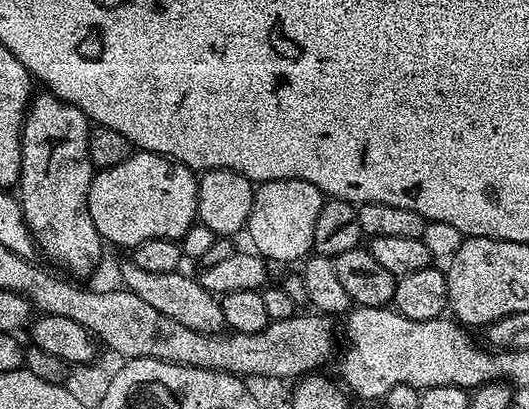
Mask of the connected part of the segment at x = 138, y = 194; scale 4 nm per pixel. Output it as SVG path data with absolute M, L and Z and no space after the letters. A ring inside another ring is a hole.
M134 151L124 163L95 172L88 191L88 211L103 242L133 247L148 239L178 241L196 223L198 177L195 170L170 157Z

